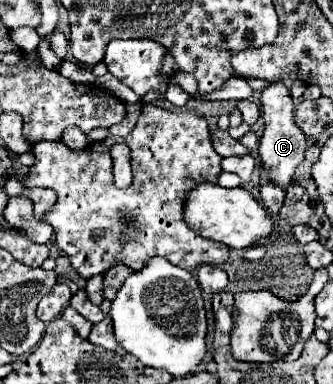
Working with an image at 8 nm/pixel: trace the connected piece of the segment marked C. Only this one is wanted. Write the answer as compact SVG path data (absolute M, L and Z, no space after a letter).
M282 82L268 84L260 100L262 100L262 112L264 112L264 134L260 138L260 148L258 148L260 162L264 172L270 176L270 180L286 192L292 186L292 178L298 164L304 160L306 138L304 138L304 132L300 132L300 128L294 124L294 102L290 98L288 88Z

